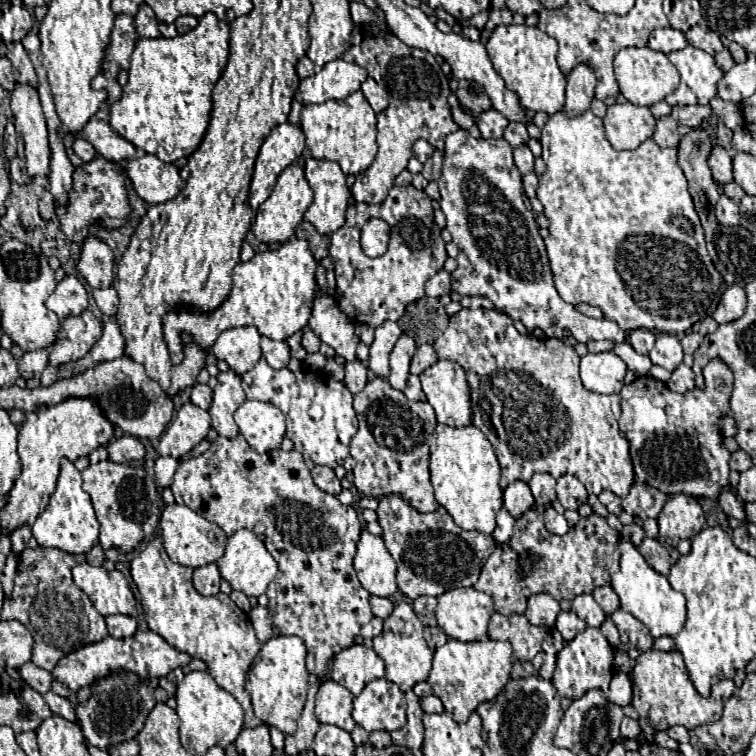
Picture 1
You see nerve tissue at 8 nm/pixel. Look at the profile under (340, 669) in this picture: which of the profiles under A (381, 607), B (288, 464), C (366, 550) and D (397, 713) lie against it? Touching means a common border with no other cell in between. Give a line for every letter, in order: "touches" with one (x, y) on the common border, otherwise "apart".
A: apart
B: touches (335, 654)
C: apart
D: touches (367, 683)

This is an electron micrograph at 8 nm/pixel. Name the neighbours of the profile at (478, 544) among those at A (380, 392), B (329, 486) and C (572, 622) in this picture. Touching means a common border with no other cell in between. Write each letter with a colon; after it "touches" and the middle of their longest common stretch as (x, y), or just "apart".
A: touches (409, 502)
B: apart
C: apart

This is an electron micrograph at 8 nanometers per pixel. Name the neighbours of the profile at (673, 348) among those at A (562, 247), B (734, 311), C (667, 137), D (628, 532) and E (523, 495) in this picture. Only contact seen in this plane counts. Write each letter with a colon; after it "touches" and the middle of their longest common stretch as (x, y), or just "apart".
A: touches (669, 333)
B: apart
C: apart
D: apart
E: apart

